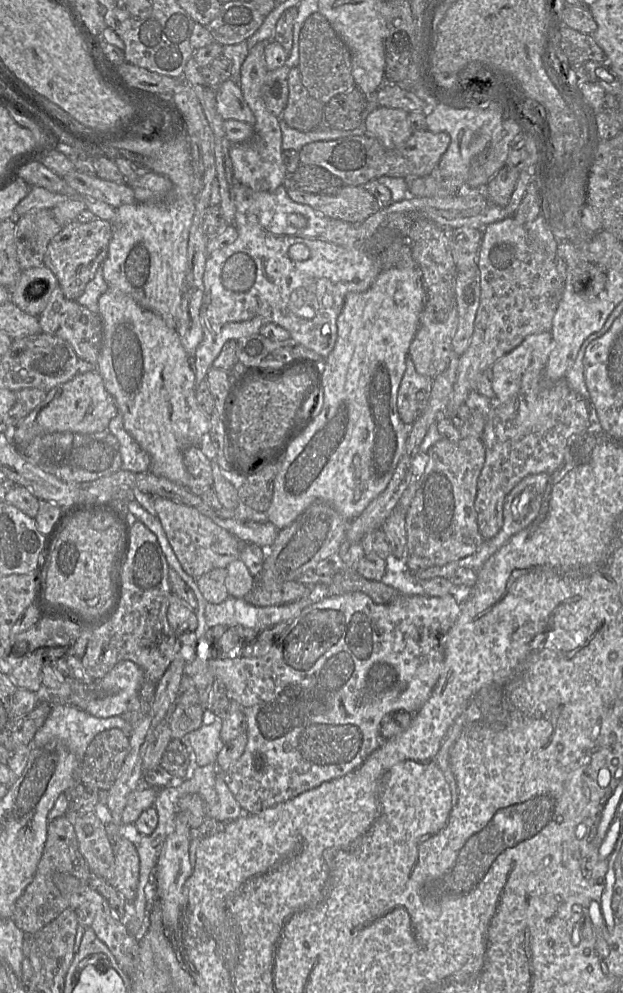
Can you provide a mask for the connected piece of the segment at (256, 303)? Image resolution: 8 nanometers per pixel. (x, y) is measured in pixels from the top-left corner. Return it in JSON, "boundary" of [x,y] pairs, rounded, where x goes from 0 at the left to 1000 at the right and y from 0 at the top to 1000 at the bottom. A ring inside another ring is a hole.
{"boundary":[[[376,178],[376,202],[379,205],[379,219],[376,227],[382,233],[382,239],[372,246],[358,249],[339,255],[331,263],[331,269],[326,278],[327,297],[324,307],[321,310],[321,321],[326,331],[326,341],[318,347],[313,356],[307,362],[307,369],[313,376],[315,391],[324,383],[332,379],[334,374],[340,371],[342,364],[355,354],[361,345],[368,342],[382,342],[390,339],[398,339],[406,336],[416,335],[417,330],[429,325],[441,325],[464,333],[467,340],[478,345],[499,351],[515,358],[520,362],[533,354],[541,342],[541,320],[549,313],[554,299],[563,294],[584,294],[591,292],[604,282],[605,278],[620,269],[620,249],[631,241],[650,242],[653,229],[661,225],[661,222],[676,219],[669,217],[655,217],[650,219],[629,220],[618,229],[616,235],[610,235],[610,240],[618,240],[612,245],[607,241],[587,239],[587,236],[579,236],[575,232],[575,226],[559,225],[549,222],[526,220],[514,215],[509,215],[502,209],[494,206],[472,203],[464,198],[456,186],[448,187],[437,193],[430,192],[409,192],[398,187],[387,185]],[[465,216],[482,216],[493,221],[493,227],[488,230],[475,230],[462,225]]]}

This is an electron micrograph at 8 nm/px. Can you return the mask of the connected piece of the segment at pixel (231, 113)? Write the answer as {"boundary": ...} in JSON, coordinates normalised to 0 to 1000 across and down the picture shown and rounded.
{"boundary":[[[366,80],[347,91],[348,111],[360,121],[384,121],[409,125],[409,117],[395,104],[382,85]]]}

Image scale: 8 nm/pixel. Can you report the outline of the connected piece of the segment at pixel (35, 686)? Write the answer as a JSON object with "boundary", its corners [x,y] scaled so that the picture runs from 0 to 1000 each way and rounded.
{"boundary":[[[69,652],[67,656],[58,656],[45,663],[37,665],[30,670],[18,674],[14,681],[30,694],[42,694],[45,696],[69,698],[67,691],[67,672],[75,664],[95,664],[96,662],[106,662],[111,660],[111,652]]]}

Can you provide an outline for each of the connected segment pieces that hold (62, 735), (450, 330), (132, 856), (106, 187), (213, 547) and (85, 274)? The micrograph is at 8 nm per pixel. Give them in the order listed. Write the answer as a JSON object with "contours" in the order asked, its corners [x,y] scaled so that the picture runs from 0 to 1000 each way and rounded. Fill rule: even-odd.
{"contours":[[[[85,709],[82,717],[72,728],[58,737],[51,745],[51,752],[67,752],[82,746],[93,746],[122,761],[127,772],[127,768],[130,768],[133,765],[141,750],[148,747],[152,741],[165,736],[178,735],[183,733],[194,735],[207,742],[212,731],[194,721],[157,723],[114,710]]],[[[684,303],[674,328],[657,349],[657,358],[674,378],[698,381],[716,372],[729,359],[726,341],[734,327],[732,308],[726,309],[714,323],[701,323],[693,307]]],[[[177,840],[183,859],[183,876],[170,887],[183,893],[205,909],[212,909],[222,897],[225,867],[218,853],[193,841]]],[[[122,170],[101,177],[101,180],[124,194],[165,202],[181,209],[220,203],[205,184],[165,181],[156,176],[143,176]]],[[[258,499],[246,501],[246,510],[283,562],[308,582],[316,583],[345,572],[363,572],[384,563],[392,547],[316,513]]],[[[152,220],[140,225],[122,222],[112,224],[82,241],[71,256],[69,267],[91,279],[95,289],[108,301],[122,303],[133,296],[138,287],[172,259],[180,236],[177,224]]]]}

